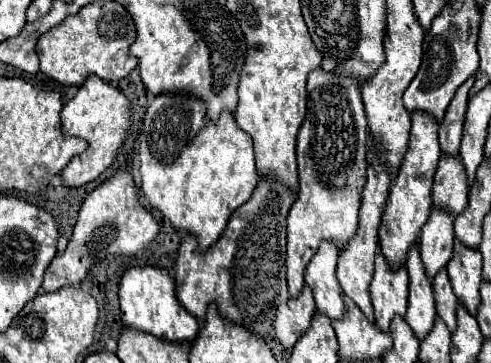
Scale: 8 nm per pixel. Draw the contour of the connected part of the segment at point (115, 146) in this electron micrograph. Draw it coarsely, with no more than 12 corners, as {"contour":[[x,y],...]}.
{"contour":[[89,75],[61,111],[63,133],[89,141],[63,185],[95,181],[133,125],[119,87]]}

